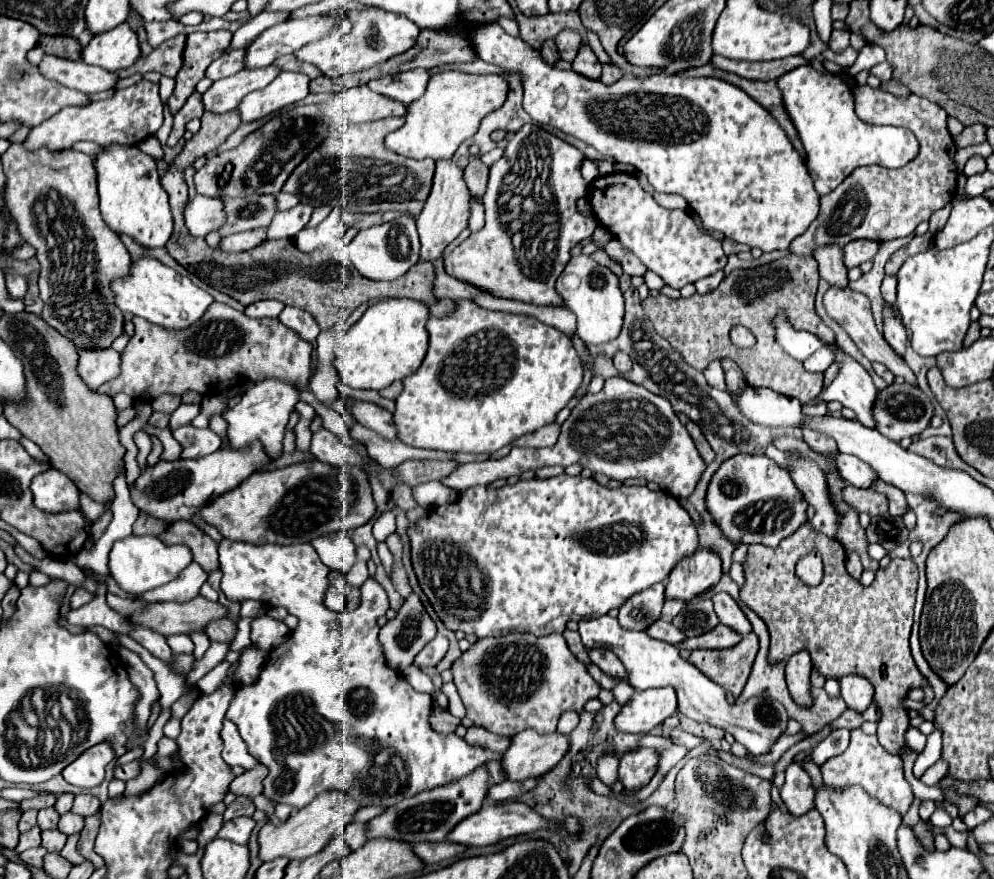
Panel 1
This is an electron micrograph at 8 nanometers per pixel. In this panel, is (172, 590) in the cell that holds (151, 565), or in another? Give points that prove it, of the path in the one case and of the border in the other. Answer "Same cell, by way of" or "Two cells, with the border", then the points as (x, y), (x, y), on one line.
Two cells, with the border (109, 575), (123, 590), (133, 594), (142, 594), (147, 592), (147, 590), (158, 588), (174, 580), (182, 572), (182, 569), (185, 569), (193, 561)

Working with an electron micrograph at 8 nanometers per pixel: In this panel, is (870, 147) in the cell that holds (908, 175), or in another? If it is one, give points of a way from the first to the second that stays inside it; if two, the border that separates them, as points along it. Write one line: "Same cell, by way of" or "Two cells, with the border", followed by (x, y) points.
Two cells, with the border (855, 170), (863, 166), (870, 166), (873, 164), (890, 169), (902, 168), (903, 166), (909, 164), (909, 162), (912, 162), (919, 155), (920, 150)

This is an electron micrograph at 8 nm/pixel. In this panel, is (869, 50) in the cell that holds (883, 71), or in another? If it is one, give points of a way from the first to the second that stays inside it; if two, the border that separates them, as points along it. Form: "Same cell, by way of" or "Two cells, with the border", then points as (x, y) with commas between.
Two cells, with the border (870, 70), (875, 65), (886, 60)

